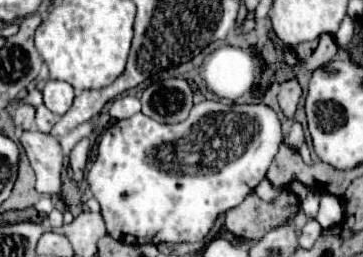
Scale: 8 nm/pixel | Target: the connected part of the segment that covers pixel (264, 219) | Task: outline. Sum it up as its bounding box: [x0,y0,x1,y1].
[226,189,300,239]

